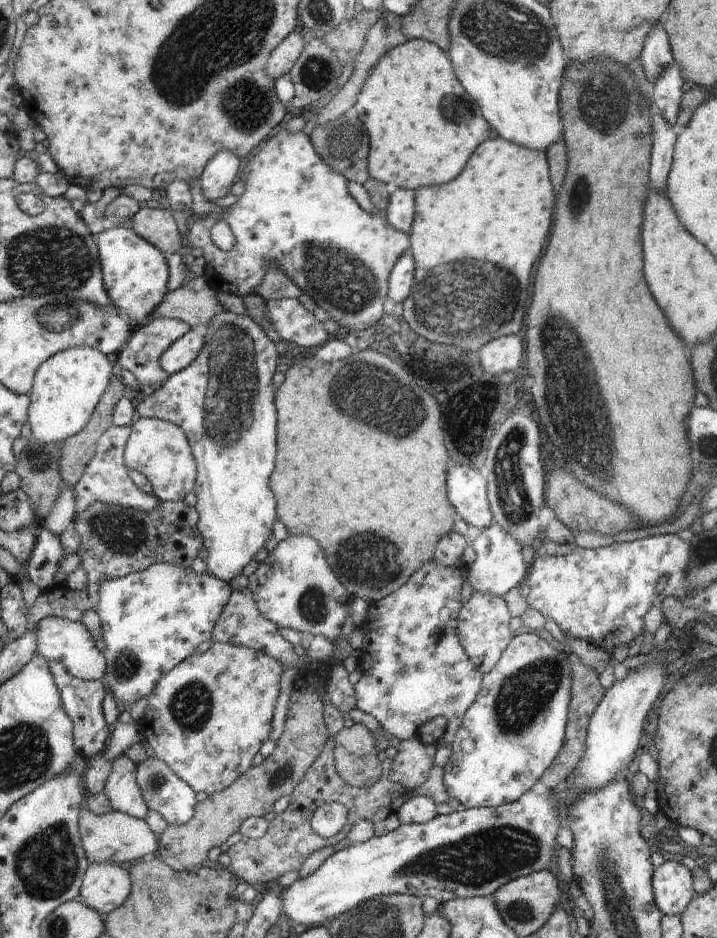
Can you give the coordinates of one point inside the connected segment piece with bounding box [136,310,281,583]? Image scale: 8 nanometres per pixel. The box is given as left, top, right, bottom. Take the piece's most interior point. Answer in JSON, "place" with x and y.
{"place":[224,401]}

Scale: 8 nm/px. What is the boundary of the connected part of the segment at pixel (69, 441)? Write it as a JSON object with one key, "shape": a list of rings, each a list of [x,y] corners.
{"shape":[[[120,379],[111,380],[99,404],[96,405],[88,424],[78,434],[72,435],[62,442],[59,471],[64,485],[75,486],[84,474],[87,464],[97,451],[99,438],[113,425],[112,413],[115,404],[124,396],[125,387]]]}

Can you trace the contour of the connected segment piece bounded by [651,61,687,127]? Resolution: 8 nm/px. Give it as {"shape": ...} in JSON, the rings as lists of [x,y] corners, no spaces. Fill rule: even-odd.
{"shape":[[[673,61],[653,84],[651,102],[658,107],[660,116],[668,124],[677,126],[677,116],[680,110],[681,98],[687,89],[679,66]]]}

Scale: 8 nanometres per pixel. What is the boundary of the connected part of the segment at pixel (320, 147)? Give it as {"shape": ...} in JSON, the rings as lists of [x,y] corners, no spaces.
{"shape":[[[351,106],[350,110],[346,110],[341,117],[330,121],[326,125],[315,126],[310,135],[310,142],[324,163],[330,165],[332,170],[342,174],[348,181],[359,182],[368,192],[376,210],[384,212],[388,208],[390,195],[386,189],[386,184],[378,182],[368,172],[369,134],[358,116],[356,108]]]}

